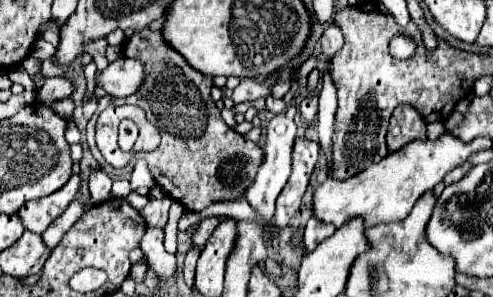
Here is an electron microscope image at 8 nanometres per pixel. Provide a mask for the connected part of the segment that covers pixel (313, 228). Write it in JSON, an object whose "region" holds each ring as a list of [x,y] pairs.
{"region":[[[312,215],[310,221],[304,227],[304,245],[306,245],[306,249],[312,251],[320,241],[330,237],[334,231],[336,231],[336,227],[328,225],[328,223],[320,223],[320,219],[314,219],[314,215]]]}

